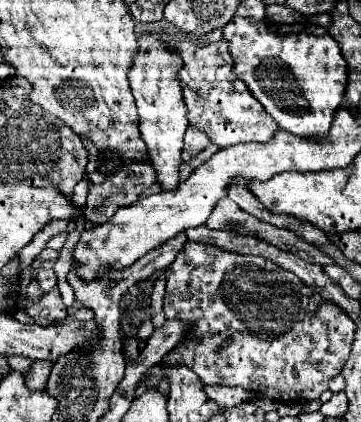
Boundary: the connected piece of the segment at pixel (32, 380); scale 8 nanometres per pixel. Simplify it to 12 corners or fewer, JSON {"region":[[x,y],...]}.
{"region":[[34,362],[26,372],[28,388],[46,388],[50,362]]}

